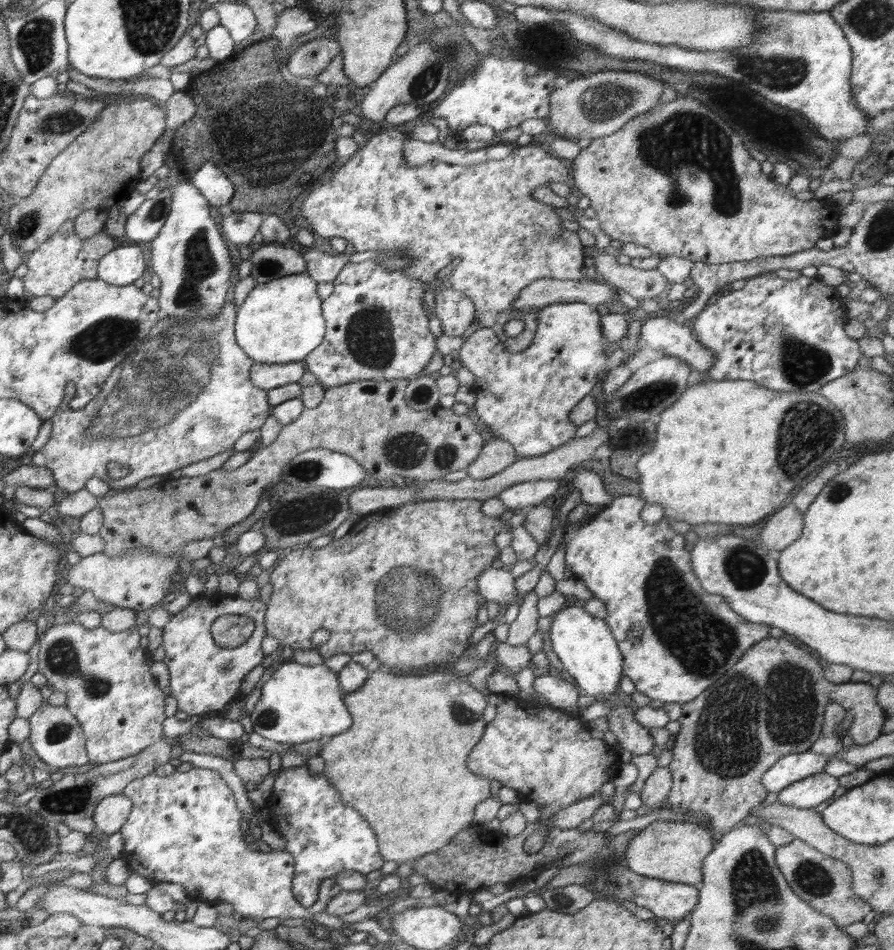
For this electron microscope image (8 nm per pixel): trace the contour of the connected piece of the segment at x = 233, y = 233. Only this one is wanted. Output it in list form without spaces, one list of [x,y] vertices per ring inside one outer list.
[[[234,212],[224,216],[222,221],[222,230],[225,230],[224,236],[238,246],[249,245],[252,239],[258,234],[264,215],[257,212]]]

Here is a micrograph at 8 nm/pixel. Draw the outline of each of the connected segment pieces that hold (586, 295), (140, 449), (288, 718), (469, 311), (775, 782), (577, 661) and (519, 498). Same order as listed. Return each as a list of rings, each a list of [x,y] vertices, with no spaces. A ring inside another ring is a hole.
[[[546,278],[534,281],[522,290],[514,305],[514,311],[538,312],[550,304],[569,301],[588,303],[590,306],[620,302],[612,291],[612,285],[606,283],[595,283],[588,279],[571,281]]]
[[[230,300],[230,302],[226,302],[222,314],[220,314],[214,322],[208,322],[208,320],[176,322],[166,319],[158,326],[153,326],[151,337],[142,345],[142,350],[135,352],[122,366],[114,367],[114,371],[108,376],[101,392],[98,393],[92,401],[84,406],[84,408],[78,410],[72,408],[70,405],[71,402],[66,402],[66,406],[62,406],[62,410],[57,410],[57,413],[51,418],[51,437],[44,447],[35,452],[31,464],[49,468],[51,470],[52,480],[54,480],[54,486],[69,495],[76,493],[77,490],[84,489],[86,481],[92,477],[100,478],[100,480],[109,484],[109,487],[112,489],[128,489],[134,487],[140,480],[144,480],[144,478],[168,475],[174,470],[178,470],[178,468],[188,466],[188,464],[194,464],[194,462],[200,462],[200,460],[206,460],[207,458],[216,456],[216,454],[220,454],[220,452],[226,452],[226,450],[232,449],[238,438],[244,436],[246,433],[253,432],[256,428],[260,428],[260,426],[264,424],[264,420],[272,413],[272,406],[269,404],[267,390],[260,389],[250,382],[250,370],[255,360],[250,358],[249,354],[246,354],[246,351],[242,350],[241,346],[238,346],[236,339],[237,310],[238,308],[235,307],[234,301]],[[110,462],[126,464],[127,468],[130,468],[131,474],[125,474],[124,477],[118,480],[111,479],[106,473],[106,467]]]
[[[289,660],[261,683],[260,699],[250,714],[254,732],[276,743],[289,744],[337,737],[353,726],[353,716],[348,714],[344,694],[339,675],[329,667],[323,664],[298,664]]]
[[[448,289],[435,294],[436,308],[432,314],[441,320],[443,334],[461,336],[473,324],[474,304],[461,290]]]
[[[807,751],[801,754],[788,754],[780,758],[762,775],[762,787],[768,792],[780,793],[794,782],[824,771],[830,757]]]
[[[576,605],[558,611],[553,617],[549,628],[550,642],[552,650],[564,666],[565,674],[576,680],[584,695],[593,695],[599,699],[612,697],[612,692],[622,678],[623,654],[616,646],[616,639],[608,623]]]
[[[540,479],[534,481],[524,481],[513,484],[505,488],[497,498],[502,500],[502,504],[507,509],[523,511],[533,507],[538,502],[543,502],[558,490],[560,482],[554,479]]]

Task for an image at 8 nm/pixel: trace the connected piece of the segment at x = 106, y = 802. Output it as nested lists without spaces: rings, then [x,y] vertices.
[[[121,793],[100,800],[92,815],[94,826],[108,836],[118,832],[132,810],[132,801]]]

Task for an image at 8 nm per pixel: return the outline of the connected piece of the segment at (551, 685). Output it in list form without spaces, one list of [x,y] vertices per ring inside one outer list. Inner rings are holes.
[[[541,675],[535,678],[533,689],[537,694],[544,696],[552,704],[552,707],[578,715],[580,709],[576,702],[581,694],[565,678]]]

